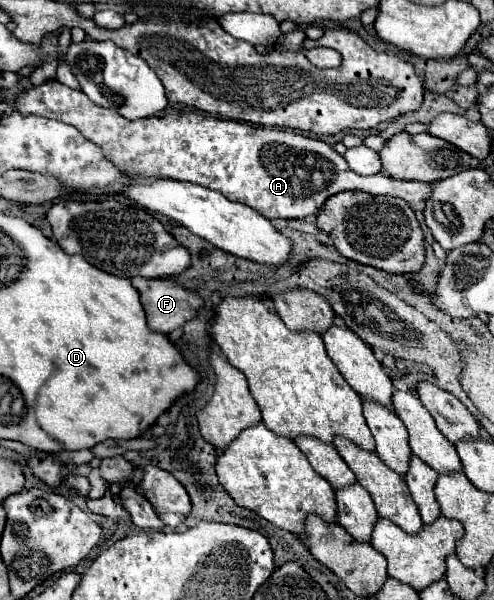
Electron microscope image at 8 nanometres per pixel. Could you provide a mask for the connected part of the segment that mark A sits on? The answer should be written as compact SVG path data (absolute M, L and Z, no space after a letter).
M48 80L18 94L16 110L72 124L84 134L84 138L98 144L106 156L110 156L110 160L132 176L194 182L218 190L226 198L246 204L270 220L300 220L316 216L330 196L346 190L394 196L406 202L420 202L430 196L430 184L426 182L400 182L386 176L386 172L358 176L354 170L350 170L344 156L340 156L334 146L320 138L194 112L172 112L128 120L116 112L90 104L84 92L72 90L56 80Z

